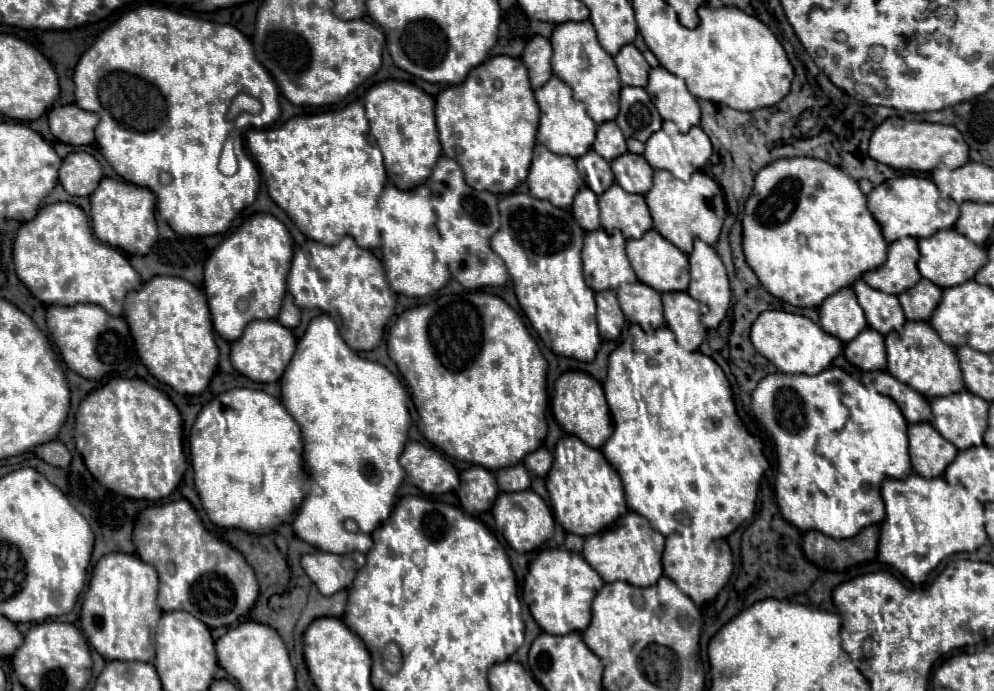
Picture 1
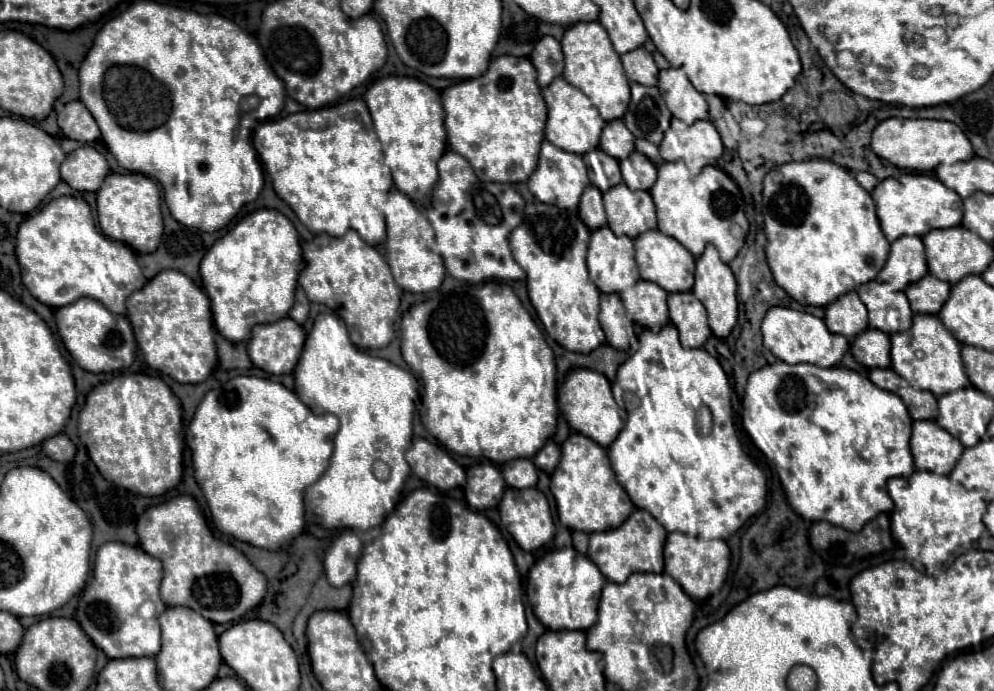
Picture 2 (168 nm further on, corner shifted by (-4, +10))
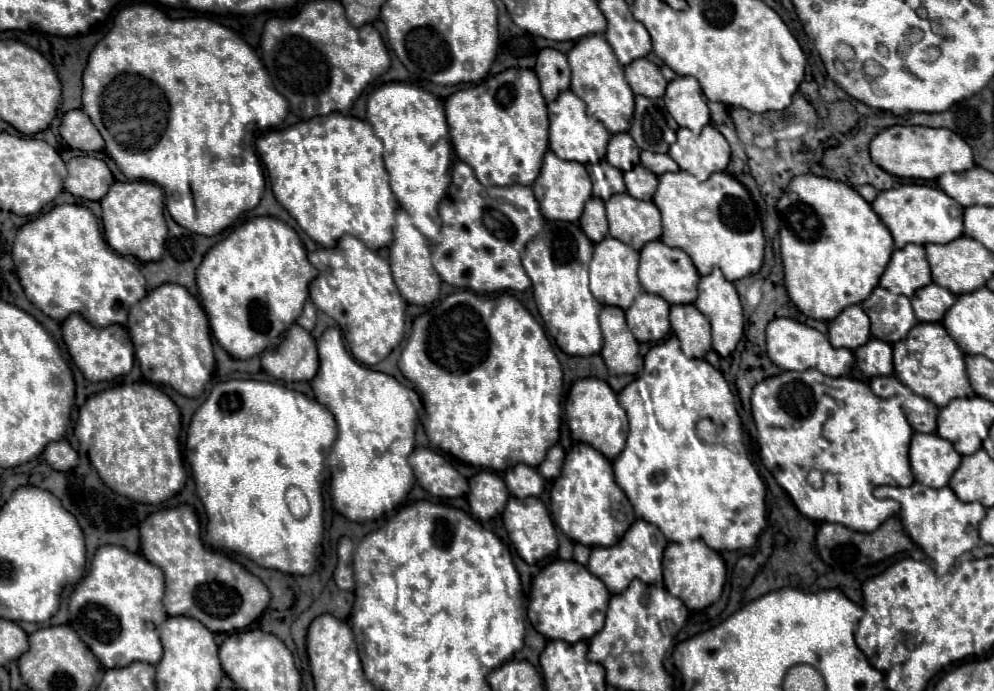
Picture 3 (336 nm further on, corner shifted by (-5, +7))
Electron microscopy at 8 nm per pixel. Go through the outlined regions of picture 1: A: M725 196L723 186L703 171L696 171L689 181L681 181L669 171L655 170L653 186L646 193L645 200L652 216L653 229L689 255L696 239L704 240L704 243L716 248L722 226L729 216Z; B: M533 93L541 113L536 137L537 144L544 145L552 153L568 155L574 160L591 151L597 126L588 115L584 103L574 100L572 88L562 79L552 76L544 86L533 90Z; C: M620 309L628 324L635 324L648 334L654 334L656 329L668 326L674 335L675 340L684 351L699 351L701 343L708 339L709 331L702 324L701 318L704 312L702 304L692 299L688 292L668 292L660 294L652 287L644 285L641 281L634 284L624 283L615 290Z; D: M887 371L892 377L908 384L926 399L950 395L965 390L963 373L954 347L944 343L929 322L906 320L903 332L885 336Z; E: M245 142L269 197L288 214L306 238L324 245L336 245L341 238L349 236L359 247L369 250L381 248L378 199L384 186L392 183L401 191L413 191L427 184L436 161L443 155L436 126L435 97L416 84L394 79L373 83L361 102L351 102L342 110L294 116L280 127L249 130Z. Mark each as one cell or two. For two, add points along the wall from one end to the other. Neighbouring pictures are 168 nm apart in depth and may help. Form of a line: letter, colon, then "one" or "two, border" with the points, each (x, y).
A: one
B: one
C: two, border (661, 294), (660, 299), (665, 325)
D: one
E: two, border (361, 102), (369, 130), (381, 152), (383, 167), (390, 182)

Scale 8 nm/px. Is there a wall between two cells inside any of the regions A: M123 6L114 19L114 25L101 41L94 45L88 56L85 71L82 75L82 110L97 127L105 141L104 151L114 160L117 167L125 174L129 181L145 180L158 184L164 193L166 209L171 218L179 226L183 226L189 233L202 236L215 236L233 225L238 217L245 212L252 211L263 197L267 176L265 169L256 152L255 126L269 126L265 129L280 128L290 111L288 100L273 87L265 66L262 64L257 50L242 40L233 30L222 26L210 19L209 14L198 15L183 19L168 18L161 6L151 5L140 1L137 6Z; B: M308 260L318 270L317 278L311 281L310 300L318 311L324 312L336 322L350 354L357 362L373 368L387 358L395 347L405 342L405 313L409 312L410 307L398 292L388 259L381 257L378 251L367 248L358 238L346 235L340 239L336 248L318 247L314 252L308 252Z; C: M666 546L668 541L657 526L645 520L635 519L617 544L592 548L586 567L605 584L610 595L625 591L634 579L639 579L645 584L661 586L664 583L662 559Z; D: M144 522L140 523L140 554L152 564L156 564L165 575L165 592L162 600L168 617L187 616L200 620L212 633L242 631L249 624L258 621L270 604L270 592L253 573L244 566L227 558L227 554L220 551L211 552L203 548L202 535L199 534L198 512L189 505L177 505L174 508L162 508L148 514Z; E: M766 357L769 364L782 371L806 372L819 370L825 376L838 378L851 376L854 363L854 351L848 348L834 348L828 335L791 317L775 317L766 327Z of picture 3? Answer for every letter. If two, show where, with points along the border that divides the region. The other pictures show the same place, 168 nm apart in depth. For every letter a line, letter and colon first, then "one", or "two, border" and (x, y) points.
A: one
B: one
C: one
D: one
E: one

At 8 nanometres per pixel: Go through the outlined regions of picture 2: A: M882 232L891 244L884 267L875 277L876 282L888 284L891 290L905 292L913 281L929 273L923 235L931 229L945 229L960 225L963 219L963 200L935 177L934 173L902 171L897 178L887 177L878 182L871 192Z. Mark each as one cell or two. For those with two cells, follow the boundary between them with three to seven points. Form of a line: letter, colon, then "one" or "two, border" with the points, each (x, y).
A: two, border (920, 237), (917, 235), (903, 235), (898, 236), (890, 243)

